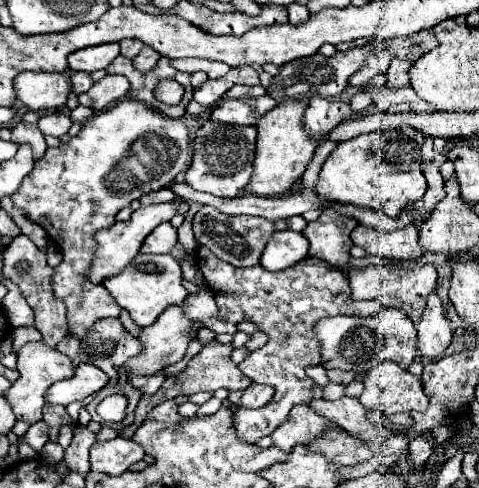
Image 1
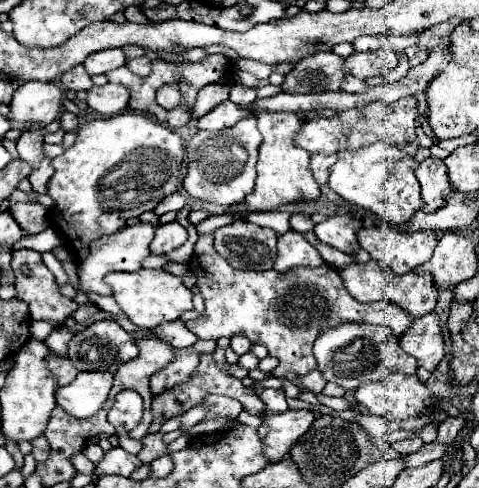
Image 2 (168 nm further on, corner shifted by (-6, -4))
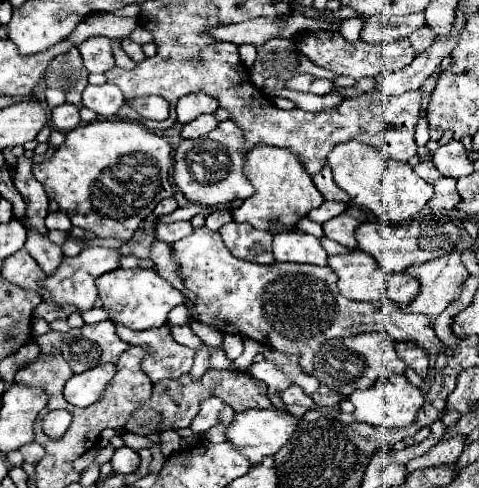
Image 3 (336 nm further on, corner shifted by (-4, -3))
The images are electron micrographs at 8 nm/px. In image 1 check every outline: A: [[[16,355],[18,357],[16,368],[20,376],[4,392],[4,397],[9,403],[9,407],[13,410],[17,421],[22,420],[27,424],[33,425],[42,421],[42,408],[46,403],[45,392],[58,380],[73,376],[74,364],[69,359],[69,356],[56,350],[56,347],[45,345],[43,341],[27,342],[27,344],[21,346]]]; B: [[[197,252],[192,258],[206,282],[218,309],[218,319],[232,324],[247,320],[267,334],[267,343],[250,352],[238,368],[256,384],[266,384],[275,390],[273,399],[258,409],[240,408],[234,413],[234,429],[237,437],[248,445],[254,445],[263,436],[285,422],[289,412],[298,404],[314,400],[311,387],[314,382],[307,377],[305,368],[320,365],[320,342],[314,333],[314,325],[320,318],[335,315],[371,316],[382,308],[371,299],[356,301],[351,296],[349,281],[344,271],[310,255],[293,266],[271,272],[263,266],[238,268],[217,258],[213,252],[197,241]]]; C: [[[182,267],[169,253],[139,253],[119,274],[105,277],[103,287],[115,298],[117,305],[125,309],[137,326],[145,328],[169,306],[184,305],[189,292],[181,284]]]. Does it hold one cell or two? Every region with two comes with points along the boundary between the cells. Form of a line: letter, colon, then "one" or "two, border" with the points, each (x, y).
A: one
B: one
C: one

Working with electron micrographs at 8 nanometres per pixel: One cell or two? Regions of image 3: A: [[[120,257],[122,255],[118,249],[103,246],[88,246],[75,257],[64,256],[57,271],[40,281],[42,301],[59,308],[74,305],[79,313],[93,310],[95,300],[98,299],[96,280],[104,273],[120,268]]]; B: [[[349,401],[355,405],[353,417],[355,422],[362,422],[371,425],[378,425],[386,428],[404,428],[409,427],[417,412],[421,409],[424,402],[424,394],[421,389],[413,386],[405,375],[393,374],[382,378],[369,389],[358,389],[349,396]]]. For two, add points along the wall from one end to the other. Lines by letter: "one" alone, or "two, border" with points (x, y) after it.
A: one
B: one

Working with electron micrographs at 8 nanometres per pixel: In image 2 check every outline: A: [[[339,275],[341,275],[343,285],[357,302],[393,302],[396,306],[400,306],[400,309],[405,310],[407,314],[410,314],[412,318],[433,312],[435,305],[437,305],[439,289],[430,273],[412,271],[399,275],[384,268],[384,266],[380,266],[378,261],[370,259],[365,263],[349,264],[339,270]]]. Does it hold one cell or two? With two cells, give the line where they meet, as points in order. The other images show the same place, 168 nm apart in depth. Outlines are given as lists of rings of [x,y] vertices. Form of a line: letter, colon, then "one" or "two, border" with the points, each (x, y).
A: one

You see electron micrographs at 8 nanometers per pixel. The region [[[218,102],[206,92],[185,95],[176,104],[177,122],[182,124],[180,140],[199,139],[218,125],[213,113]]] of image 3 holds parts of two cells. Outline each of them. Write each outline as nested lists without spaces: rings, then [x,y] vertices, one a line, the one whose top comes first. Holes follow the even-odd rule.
[[[206,92],[185,95],[176,104],[177,122],[189,123],[205,114],[213,114],[219,108],[218,102]]]
[[[213,114],[201,115],[189,123],[182,124],[179,138],[180,140],[199,139],[215,129],[217,125],[218,121]]]

